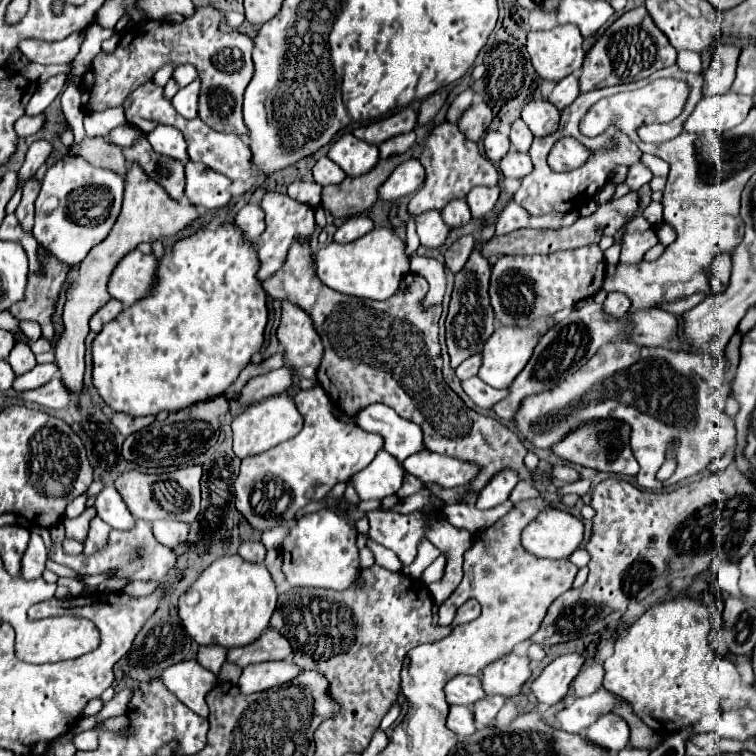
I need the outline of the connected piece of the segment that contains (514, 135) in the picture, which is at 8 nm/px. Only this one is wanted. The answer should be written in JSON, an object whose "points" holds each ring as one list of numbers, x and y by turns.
{"points":[[516,120,512,124,512,132,510,132,510,144,516,152,528,152,530,144,532,144,532,134,528,130,528,126,522,120]]}

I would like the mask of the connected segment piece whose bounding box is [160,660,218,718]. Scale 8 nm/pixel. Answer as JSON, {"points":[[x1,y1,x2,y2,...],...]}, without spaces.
{"points":[[186,660,170,666,170,670,164,670,160,678,164,686,190,710,204,718,208,716,208,704,204,698,218,684,210,670,200,666,196,660]]}

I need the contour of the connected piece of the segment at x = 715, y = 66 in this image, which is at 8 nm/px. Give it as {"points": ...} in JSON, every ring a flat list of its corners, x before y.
{"points":[[718,44,714,48,712,64,706,72,702,72,702,78,704,78,702,96,716,96,730,90,736,74,738,56,740,56,740,50,734,46]]}

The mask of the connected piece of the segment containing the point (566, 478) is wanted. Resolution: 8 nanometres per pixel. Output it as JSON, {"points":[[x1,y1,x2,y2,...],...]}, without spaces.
{"points":[[554,466,552,478,560,478,562,482,576,482,580,480,580,472,574,470,572,466]]}

